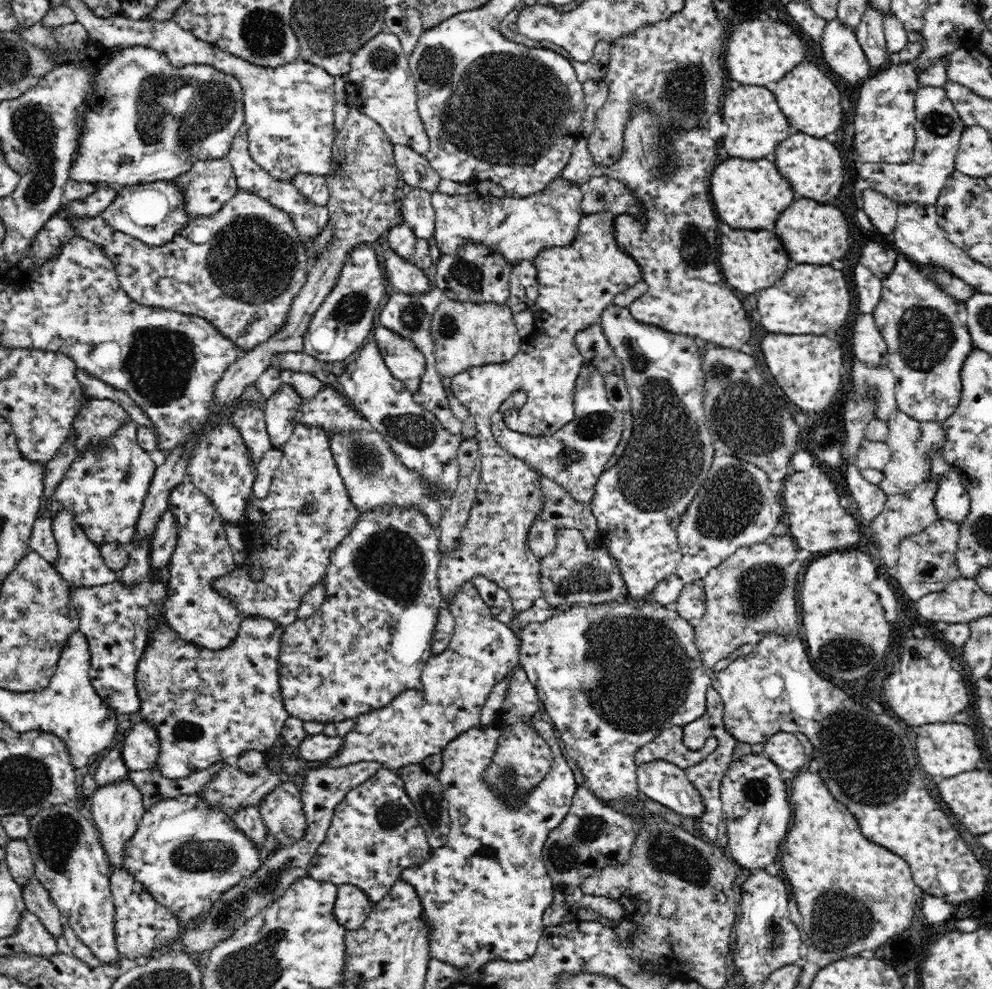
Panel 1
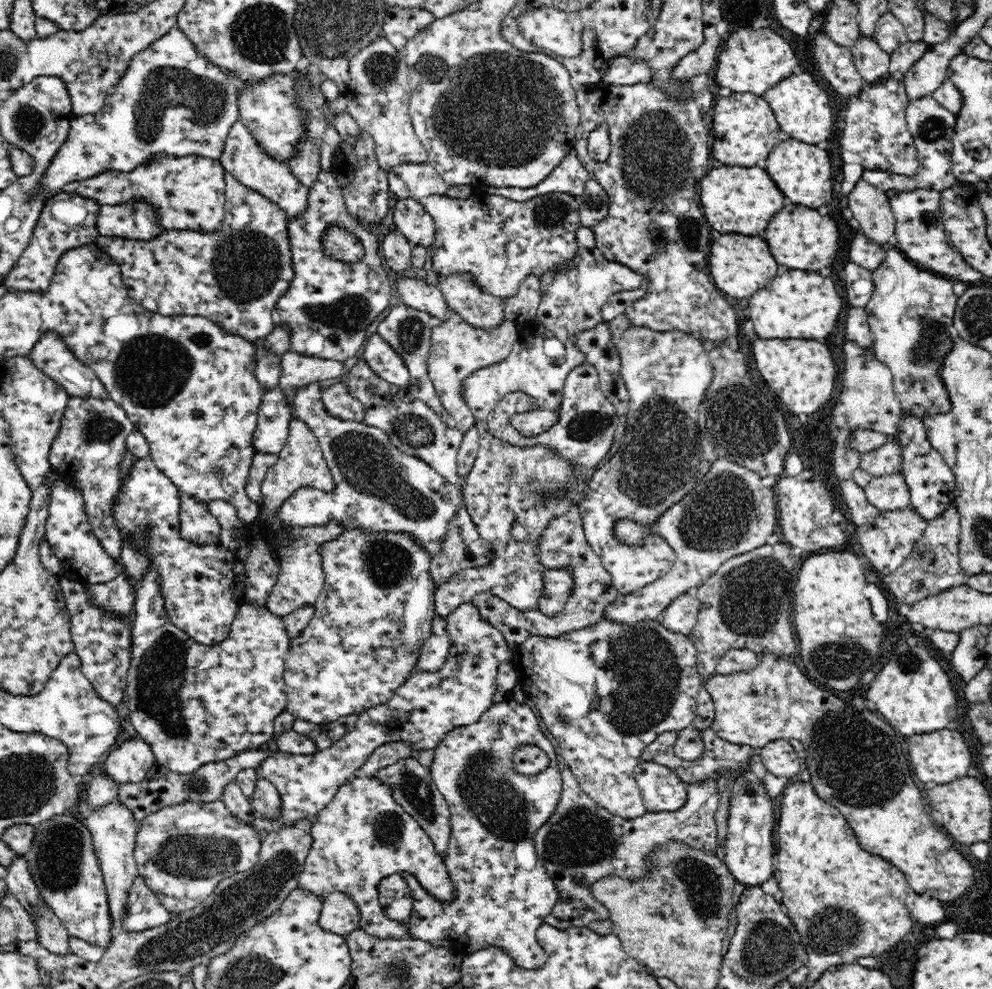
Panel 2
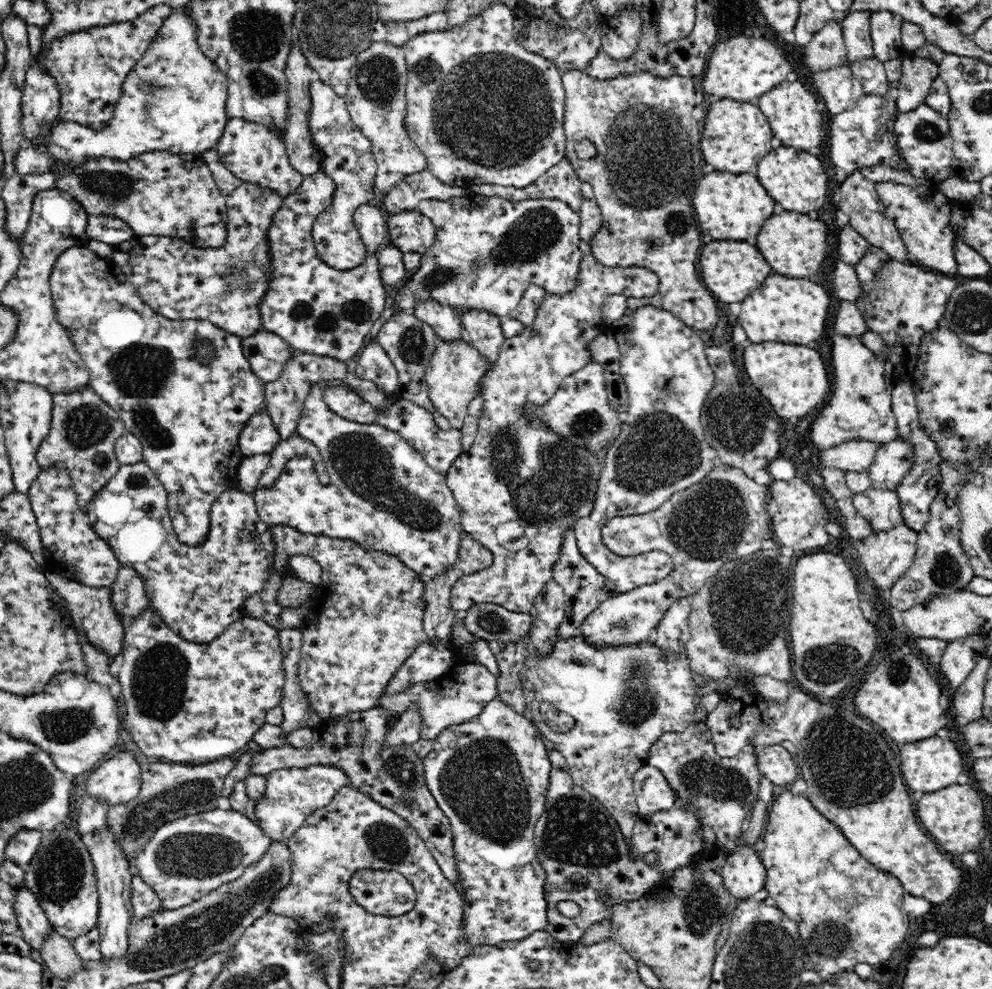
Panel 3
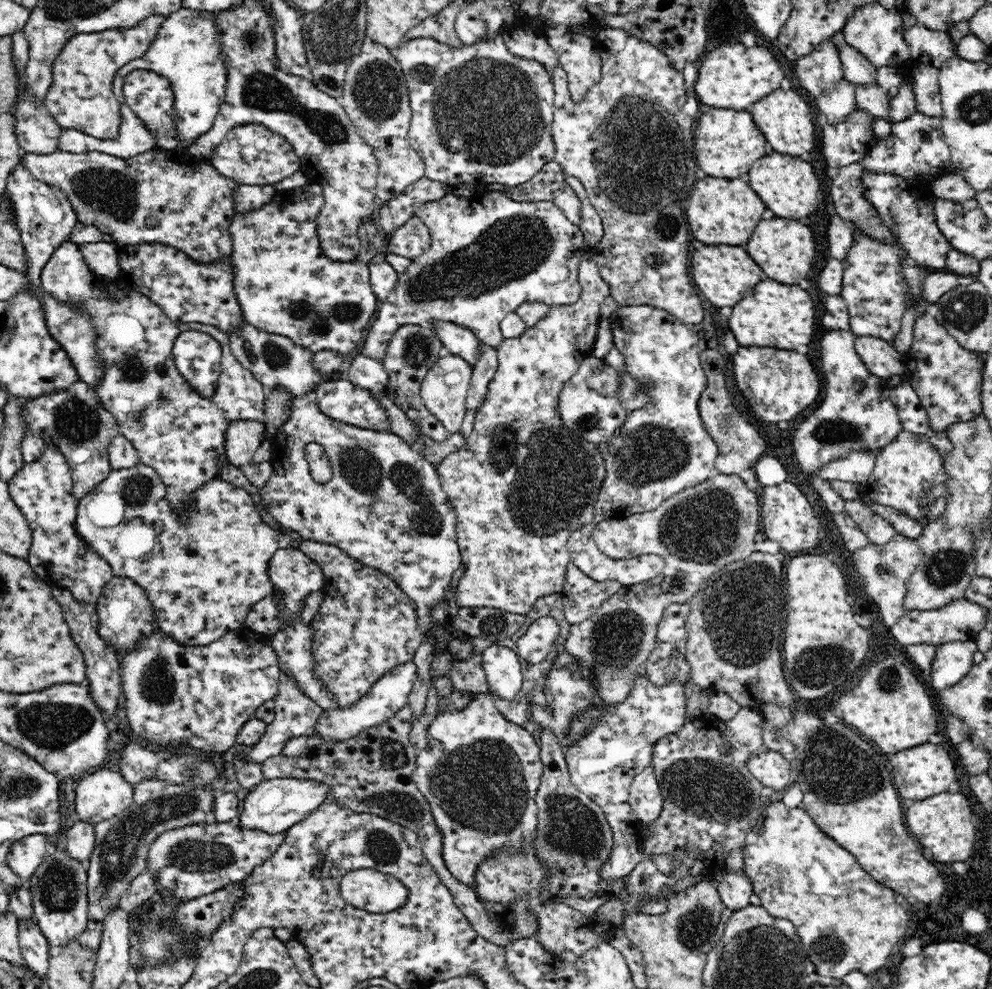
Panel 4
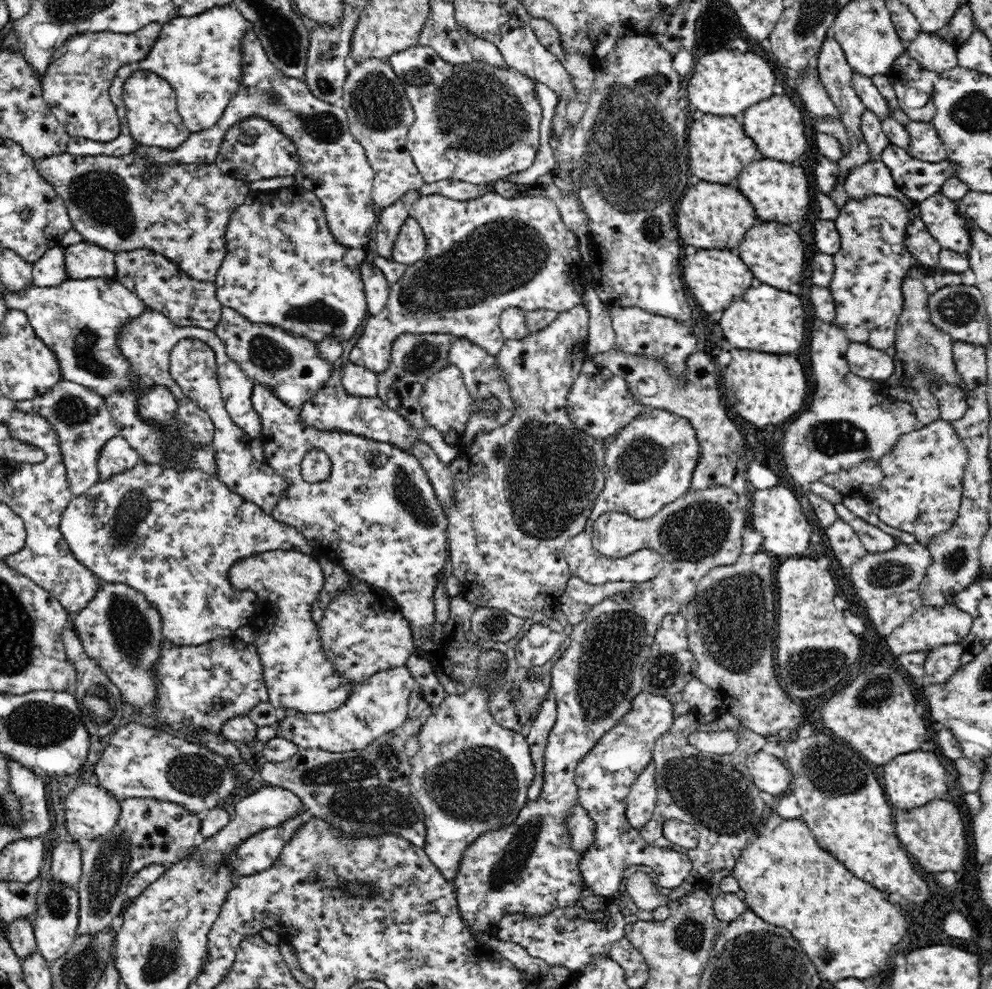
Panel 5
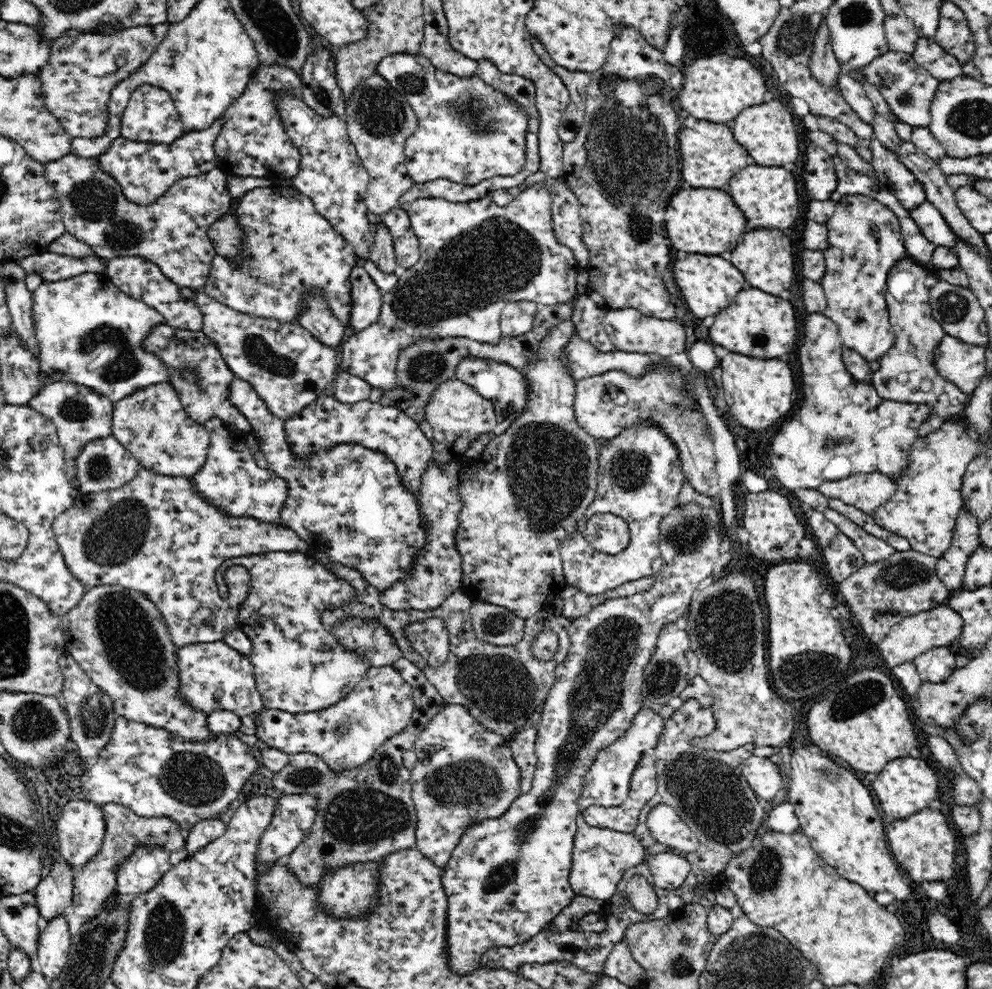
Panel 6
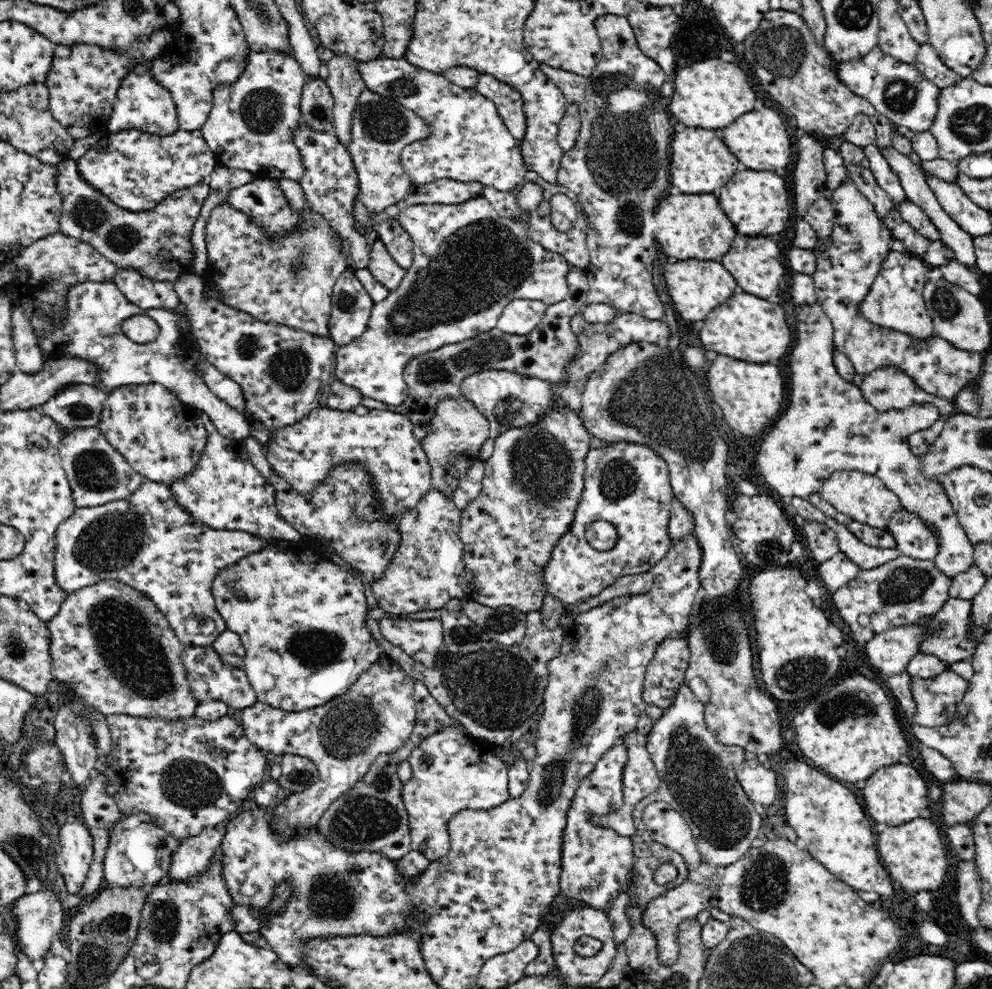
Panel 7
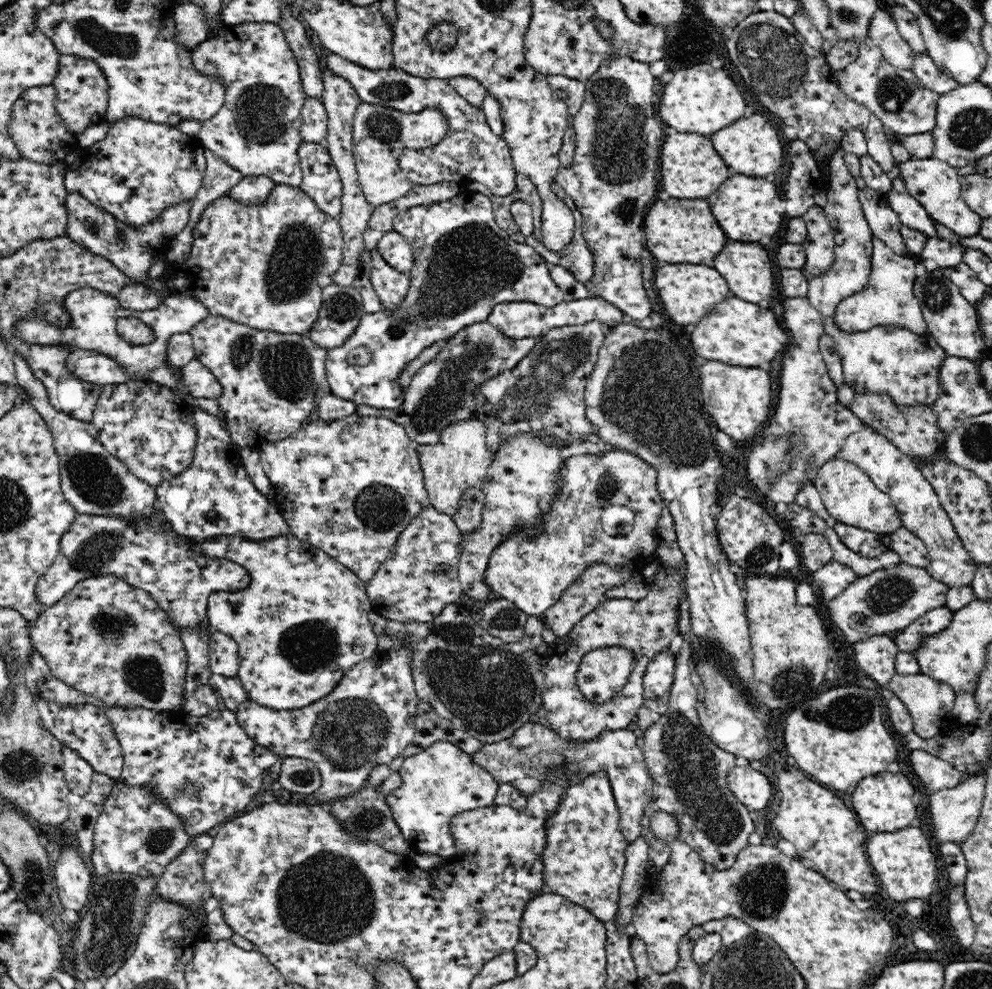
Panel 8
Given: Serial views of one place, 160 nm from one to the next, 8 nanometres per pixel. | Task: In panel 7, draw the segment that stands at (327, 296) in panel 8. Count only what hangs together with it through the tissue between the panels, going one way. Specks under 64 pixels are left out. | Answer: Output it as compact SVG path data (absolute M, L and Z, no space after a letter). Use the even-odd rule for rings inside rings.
M350 268L335 282L331 296L330 339L338 346L362 336L368 326L373 300Z

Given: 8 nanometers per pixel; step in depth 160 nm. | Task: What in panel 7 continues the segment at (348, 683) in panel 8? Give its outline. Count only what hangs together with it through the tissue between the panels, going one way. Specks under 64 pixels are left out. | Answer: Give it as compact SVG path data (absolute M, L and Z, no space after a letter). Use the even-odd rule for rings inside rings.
M384 652L375 664L368 668L360 678L342 695L336 696L322 706L315 706L305 711L288 712L256 701L251 707L241 710L239 722L241 733L259 749L280 755L298 755L310 759L319 772L318 782L306 790L288 795L272 810L268 826L273 834L284 835L284 839L294 839L302 831L310 831L317 826L320 817L337 797L354 788L358 780L368 772L376 757L384 753L396 752L413 734L417 719L414 678L408 675L396 660Z

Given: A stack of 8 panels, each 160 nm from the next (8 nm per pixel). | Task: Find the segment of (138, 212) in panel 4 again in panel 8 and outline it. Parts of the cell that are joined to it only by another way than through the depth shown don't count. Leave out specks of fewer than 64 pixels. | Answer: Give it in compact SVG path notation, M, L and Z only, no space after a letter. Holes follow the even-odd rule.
M80 192L68 193L65 200L67 208L66 236L78 244L88 248L89 252L110 260L133 282L144 284L149 278L148 271L156 260L163 259L169 263L168 252L170 240L180 234L189 221L192 200L181 201L180 204L169 205L160 212L160 216L148 224L134 225L127 221L116 220L110 212L92 204Z

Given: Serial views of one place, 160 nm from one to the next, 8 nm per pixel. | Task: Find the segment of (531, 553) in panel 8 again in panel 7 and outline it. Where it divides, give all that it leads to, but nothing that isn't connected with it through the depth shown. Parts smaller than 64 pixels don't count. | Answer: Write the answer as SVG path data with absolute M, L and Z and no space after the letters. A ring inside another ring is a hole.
M616 441L594 444L584 457L588 480L584 482L584 496L580 495L580 508L560 544L552 549L551 560L543 568L547 594L557 598L564 606L572 606L600 595L607 586L628 574L640 574L654 568L669 551L668 521L671 518L672 492L666 461L648 444L635 441ZM594 520L607 520L615 524L618 540L608 552L590 554L590 543L585 532Z

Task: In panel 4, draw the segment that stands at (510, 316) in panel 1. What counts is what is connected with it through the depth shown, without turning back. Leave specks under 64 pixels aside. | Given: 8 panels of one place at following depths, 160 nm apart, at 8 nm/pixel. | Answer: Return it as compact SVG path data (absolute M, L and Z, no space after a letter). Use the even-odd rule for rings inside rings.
M455 353L442 356L434 362L421 382L420 397L426 408L446 427L450 433L459 432L466 414L467 390L471 383L473 367Z

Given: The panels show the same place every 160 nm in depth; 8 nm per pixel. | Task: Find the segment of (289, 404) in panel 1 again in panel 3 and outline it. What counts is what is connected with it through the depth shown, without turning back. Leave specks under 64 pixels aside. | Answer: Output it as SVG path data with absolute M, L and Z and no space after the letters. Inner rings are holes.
M263 407L260 412L248 419L245 427L240 431L237 443L240 452L245 457L249 457L270 454L280 441L282 441L280 433Z

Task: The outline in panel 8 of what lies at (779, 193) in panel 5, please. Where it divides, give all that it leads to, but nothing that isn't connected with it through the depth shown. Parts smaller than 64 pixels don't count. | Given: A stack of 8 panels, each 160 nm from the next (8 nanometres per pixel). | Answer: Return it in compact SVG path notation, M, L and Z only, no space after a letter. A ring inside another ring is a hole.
M732 173L731 178L728 178L706 201L712 206L712 214L719 221L729 240L758 242L764 236L774 236L784 218L780 212L776 212L776 188L774 182L767 182L765 178L750 178L744 173Z

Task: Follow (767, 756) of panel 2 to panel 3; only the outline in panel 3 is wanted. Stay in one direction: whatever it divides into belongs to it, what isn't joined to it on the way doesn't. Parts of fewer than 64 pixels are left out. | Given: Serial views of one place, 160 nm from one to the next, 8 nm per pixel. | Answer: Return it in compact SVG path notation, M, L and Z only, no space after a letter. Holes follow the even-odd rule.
M779 744L764 746L757 753L757 767L777 790L800 778L796 757Z

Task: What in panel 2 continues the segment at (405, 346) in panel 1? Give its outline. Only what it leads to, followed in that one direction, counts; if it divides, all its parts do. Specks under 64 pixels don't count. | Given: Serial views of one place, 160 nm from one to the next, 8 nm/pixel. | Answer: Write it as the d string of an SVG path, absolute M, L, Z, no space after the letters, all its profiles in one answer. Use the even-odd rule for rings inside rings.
M378 332L370 334L364 346L363 360L382 380L406 388L411 376L406 360Z

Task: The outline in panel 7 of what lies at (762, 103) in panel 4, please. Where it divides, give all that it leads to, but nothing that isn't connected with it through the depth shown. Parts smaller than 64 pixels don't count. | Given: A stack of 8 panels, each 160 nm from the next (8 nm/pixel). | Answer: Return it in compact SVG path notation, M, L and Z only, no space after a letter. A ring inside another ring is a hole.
M770 107L746 112L721 130L724 145L736 154L746 169L784 170L790 162L790 156L792 156L792 142L788 138L788 130L786 130L784 120L782 114L770 110Z

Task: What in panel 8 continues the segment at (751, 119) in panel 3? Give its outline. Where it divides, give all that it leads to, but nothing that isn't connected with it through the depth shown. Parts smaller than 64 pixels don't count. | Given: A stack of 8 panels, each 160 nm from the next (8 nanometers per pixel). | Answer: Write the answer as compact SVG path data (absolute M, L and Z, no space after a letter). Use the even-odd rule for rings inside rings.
M677 133L664 139L660 150L660 185L670 197L685 200L707 200L728 178L732 170L716 152L710 136L699 133Z

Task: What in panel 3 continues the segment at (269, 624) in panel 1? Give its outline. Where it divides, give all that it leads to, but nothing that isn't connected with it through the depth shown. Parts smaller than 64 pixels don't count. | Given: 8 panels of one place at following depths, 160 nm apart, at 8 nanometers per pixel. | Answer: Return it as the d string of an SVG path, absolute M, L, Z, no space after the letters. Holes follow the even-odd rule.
M150 606L141 613L140 617L133 618L127 624L122 647L122 668L118 678L121 684L122 696L126 705L126 715L124 724L130 735L134 738L134 742L138 745L141 752L146 756L156 756L156 758L166 758L166 762L174 763L205 763L214 762L216 758L224 758L230 756L234 752L238 752L240 748L249 744L254 740L255 734L260 732L260 727L265 722L265 716L271 708L278 707L283 699L283 686L286 682L284 675L283 652L281 651L279 632L268 625L266 620L260 618L248 617L244 614L242 618L236 620L219 638L212 640L209 644L195 644L191 641L176 635L156 613L156 610Z

